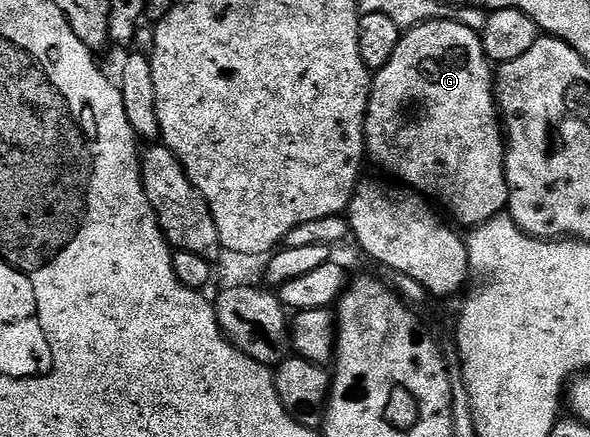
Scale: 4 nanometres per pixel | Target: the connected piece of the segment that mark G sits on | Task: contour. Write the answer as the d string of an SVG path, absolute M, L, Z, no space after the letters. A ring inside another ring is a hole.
M427 19L415 29L403 32L396 51L392 51L392 59L384 63L382 69L373 74L370 86L370 102L366 112L366 151L369 160L374 160L386 173L395 177L395 182L409 187L413 192L429 199L431 202L443 205L456 220L459 226L475 227L483 225L493 217L505 214L510 203L510 184L506 178L506 143L504 140L504 126L500 120L498 102L494 96L494 73L492 62L487 57L482 38L477 32L464 27L457 19Z

